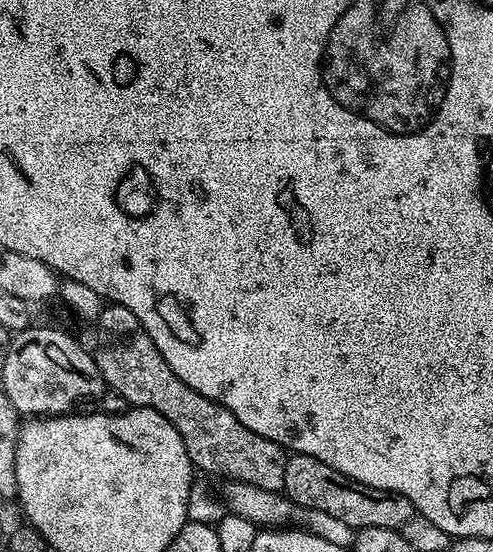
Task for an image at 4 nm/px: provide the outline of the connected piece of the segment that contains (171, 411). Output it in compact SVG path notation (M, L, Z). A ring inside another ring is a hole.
M132 315L125 317L126 321L122 324L122 332L114 332L111 336L106 336L98 344L98 349L93 349L92 355L96 366L102 375L102 381L106 384L107 389L118 396L123 396L127 405L136 408L155 408L168 422L176 426L180 438L184 442L184 450L188 450L188 458L194 463L195 469L202 472L223 472L224 475L230 476L231 481L239 484L251 484L260 486L260 490L268 490L275 494L282 492L284 486L284 466L286 465L287 449L281 448L276 442L248 430L232 410L228 410L222 404L214 400L204 398L192 386L184 383L174 371L164 362L160 350L148 338L148 334L143 332L139 326L138 320Z

